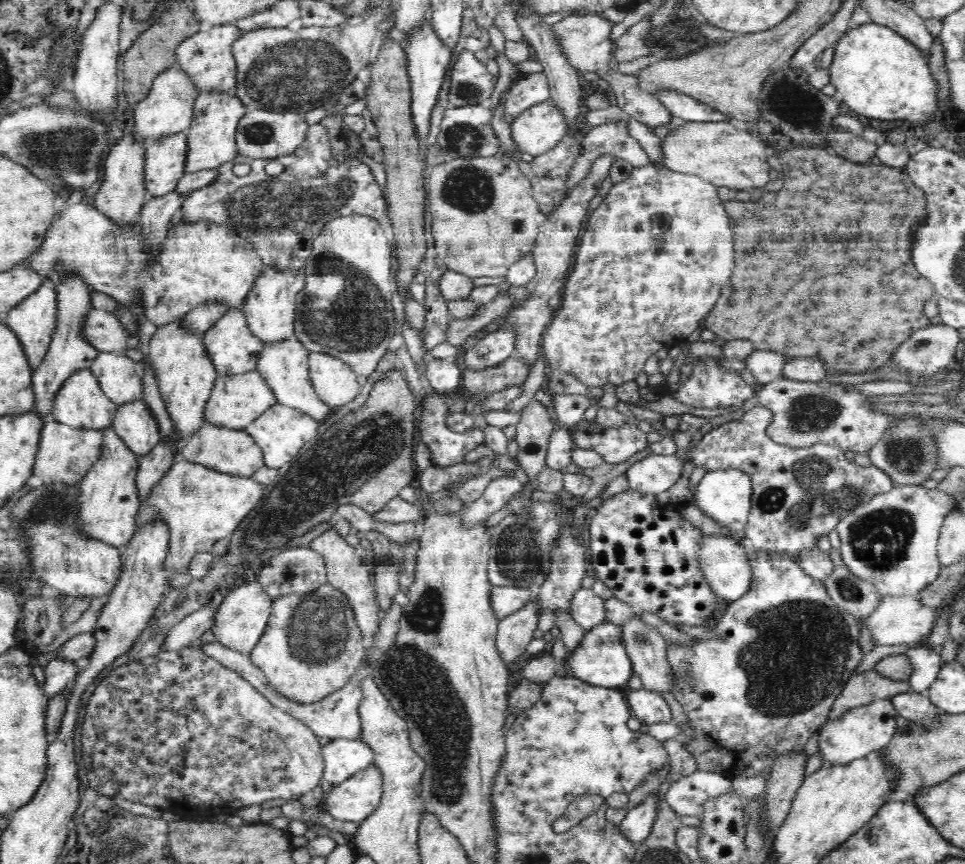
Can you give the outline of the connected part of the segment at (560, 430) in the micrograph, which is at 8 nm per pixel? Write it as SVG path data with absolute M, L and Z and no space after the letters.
M555 426L548 438L545 464L552 469L563 470L571 463L576 447L572 429Z

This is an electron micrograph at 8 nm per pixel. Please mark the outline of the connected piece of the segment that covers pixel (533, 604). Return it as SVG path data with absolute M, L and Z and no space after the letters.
M528 596L520 608L498 620L497 649L507 664L516 661L534 639L532 634L536 632L541 612L539 596Z

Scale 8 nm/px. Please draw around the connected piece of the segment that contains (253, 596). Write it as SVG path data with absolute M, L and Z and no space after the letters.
M252 582L231 590L219 606L211 630L215 640L241 653L250 653L262 638L268 626L273 598L267 595L259 582Z

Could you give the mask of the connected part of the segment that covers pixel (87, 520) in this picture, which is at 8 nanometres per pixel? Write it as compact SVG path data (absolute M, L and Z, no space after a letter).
M112 423L103 425L99 431L102 433L102 446L98 458L81 482L81 520L84 521L85 532L120 549L134 535L136 514L141 505L137 478L141 471L142 455L126 444Z

